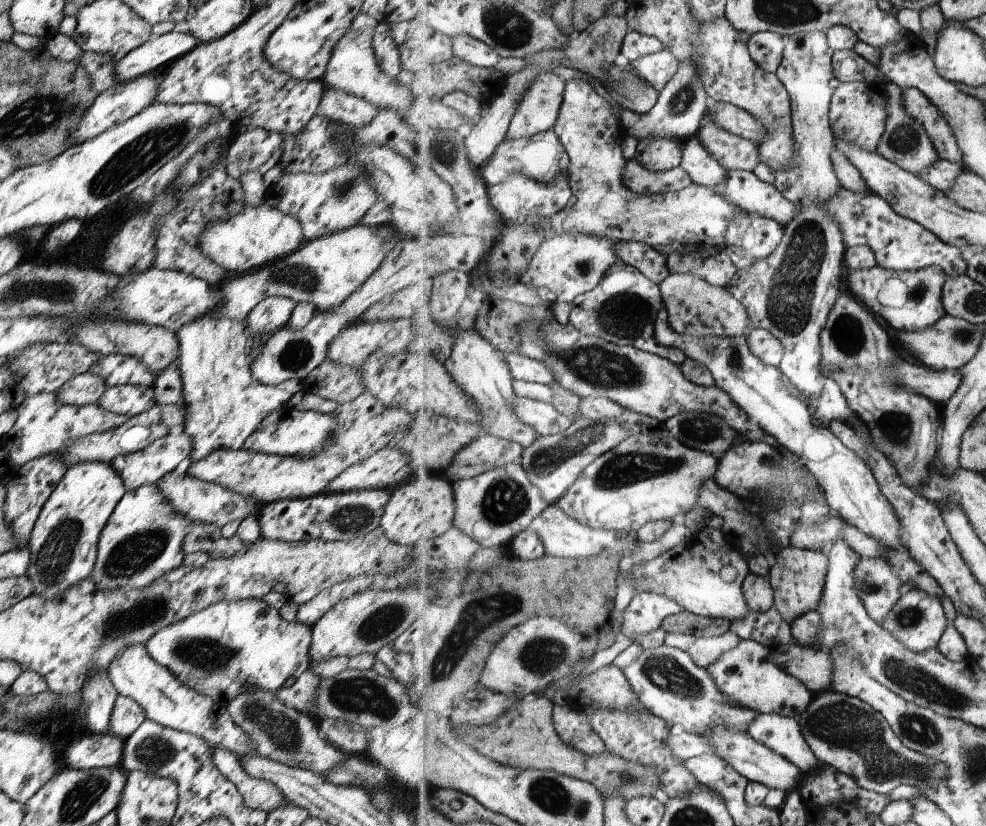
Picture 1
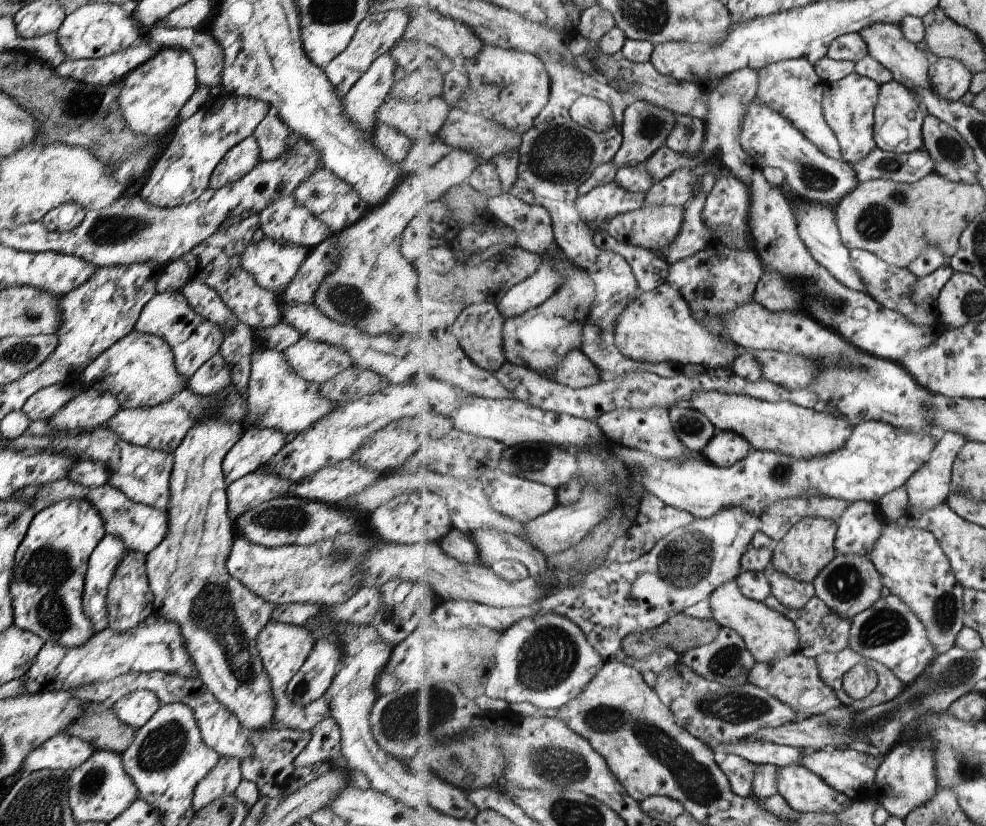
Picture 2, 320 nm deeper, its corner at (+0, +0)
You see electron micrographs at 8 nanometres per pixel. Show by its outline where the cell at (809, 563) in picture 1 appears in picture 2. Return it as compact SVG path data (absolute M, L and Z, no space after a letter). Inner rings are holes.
M803 518L795 524L794 529L786 535L774 548L771 568L797 578L803 582L814 584L818 575L838 556L835 542L838 535L838 522L831 518Z

